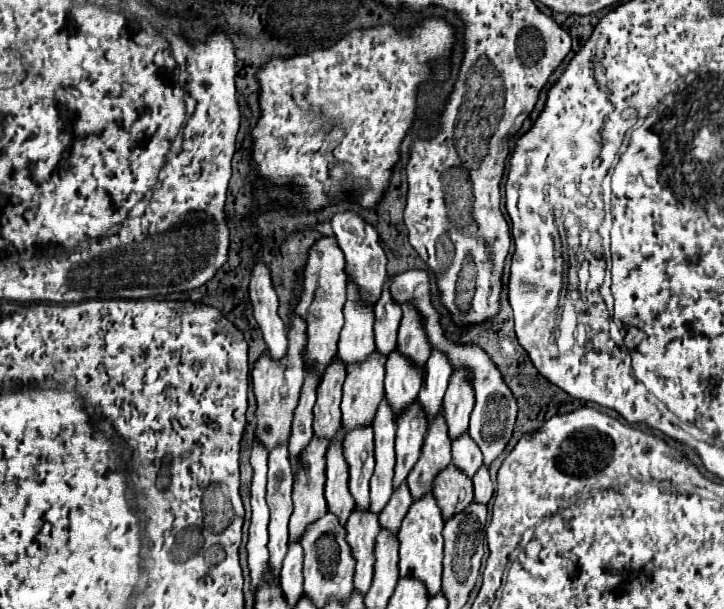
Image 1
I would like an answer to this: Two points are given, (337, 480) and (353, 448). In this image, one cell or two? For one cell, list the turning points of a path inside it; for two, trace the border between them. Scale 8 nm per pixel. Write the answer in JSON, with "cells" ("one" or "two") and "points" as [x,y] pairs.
{"cells":"two","points":[[341,439],[343,444],[342,448],[344,458],[345,461],[348,463],[348,488],[349,493],[352,494],[355,509]]}

